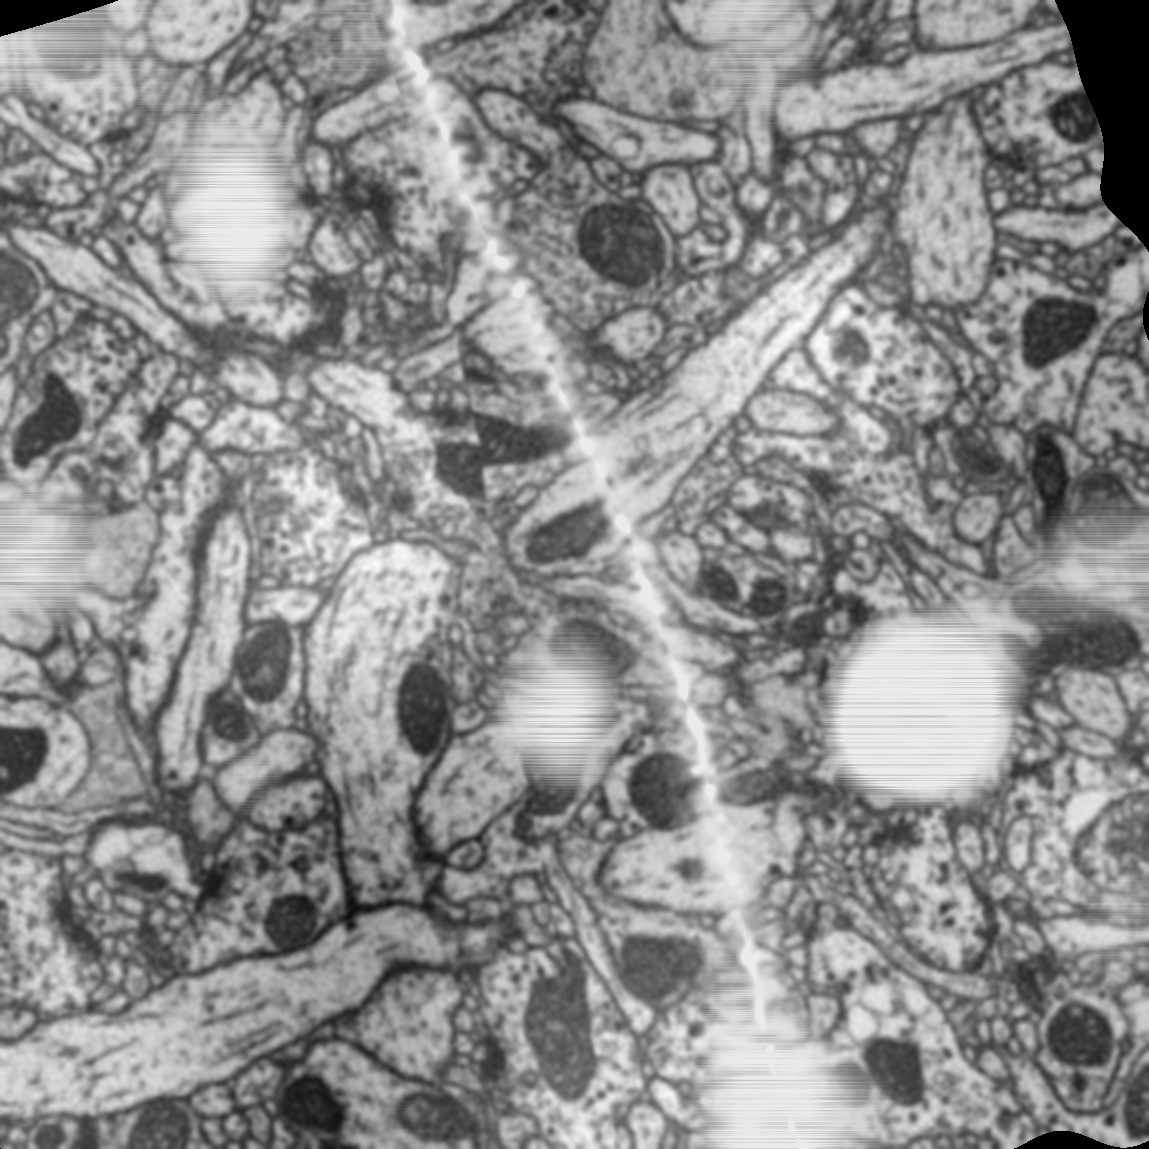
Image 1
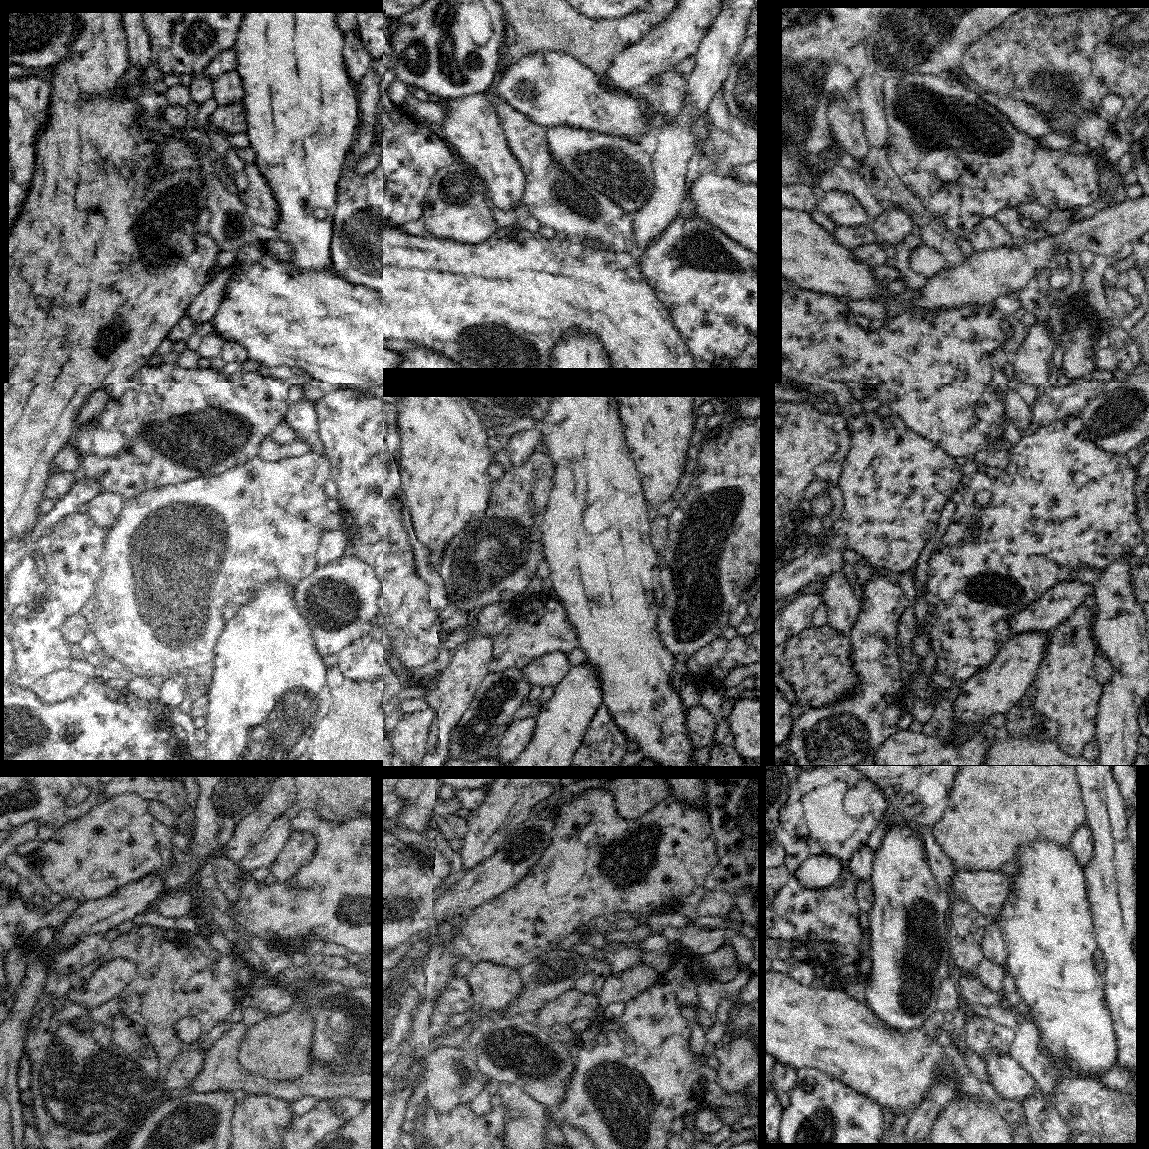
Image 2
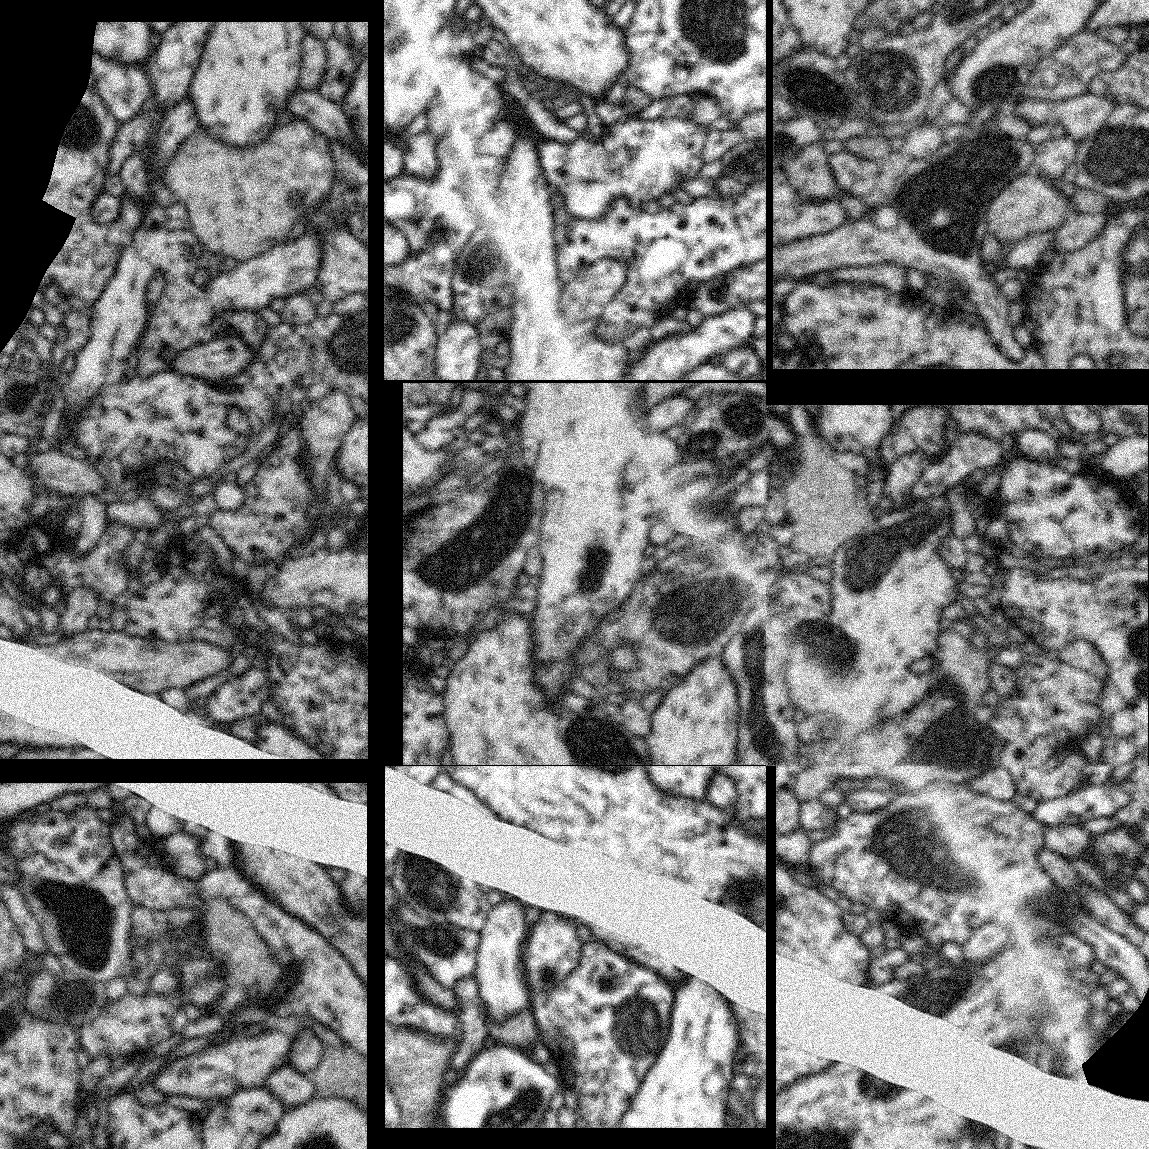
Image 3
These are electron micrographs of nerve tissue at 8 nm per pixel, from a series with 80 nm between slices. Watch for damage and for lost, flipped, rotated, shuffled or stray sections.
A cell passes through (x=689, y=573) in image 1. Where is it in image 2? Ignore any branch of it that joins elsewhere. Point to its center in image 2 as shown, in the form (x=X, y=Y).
(x=548, y=671)

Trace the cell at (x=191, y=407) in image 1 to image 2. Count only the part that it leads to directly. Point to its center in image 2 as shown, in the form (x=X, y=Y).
(x=892, y=225)

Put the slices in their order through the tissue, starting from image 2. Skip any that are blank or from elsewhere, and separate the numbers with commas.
2, 3, 1

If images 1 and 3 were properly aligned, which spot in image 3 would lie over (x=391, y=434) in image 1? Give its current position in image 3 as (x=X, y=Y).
(x=340, y=594)

